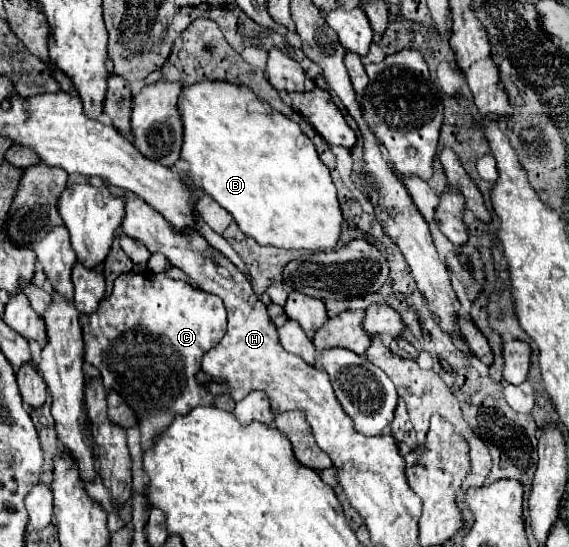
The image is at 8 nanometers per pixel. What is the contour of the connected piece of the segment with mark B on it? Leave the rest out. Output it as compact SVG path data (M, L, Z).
M198 82L182 90L178 108L184 122L184 144L180 158L190 162L188 176L228 210L240 230L258 244L284 250L332 250L342 230L342 214L330 170L316 154L312 140L296 122L254 96L250 88L234 88L222 82Z

